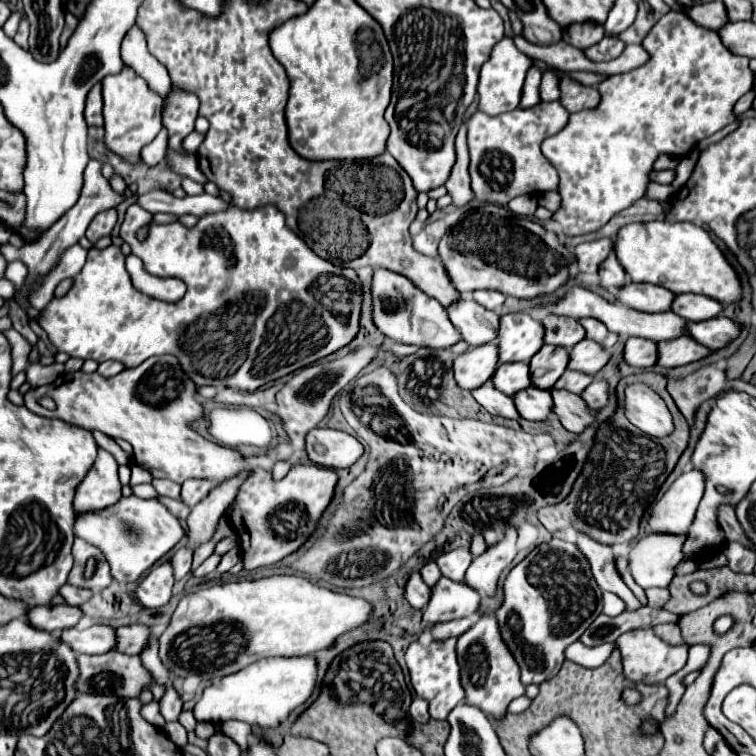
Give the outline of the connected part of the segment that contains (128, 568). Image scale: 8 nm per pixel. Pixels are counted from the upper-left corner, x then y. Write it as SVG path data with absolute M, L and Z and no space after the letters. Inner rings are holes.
M135 495L123 497L113 507L97 513L87 513L77 517L75 535L87 543L99 547L111 565L111 575L119 583L137 583L145 571L153 567L181 537L185 537L177 517L173 517L167 507L157 499L139 499Z

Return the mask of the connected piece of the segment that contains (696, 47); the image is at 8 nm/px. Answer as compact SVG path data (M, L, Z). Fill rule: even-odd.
M669 11L663 15L641 41L641 45L649 53L649 61L629 73L613 75L601 81L597 85L601 103L593 111L573 113L565 129L545 139L541 145L543 155L559 171L557 193L561 195L561 205L551 219L561 225L561 233L565 237L597 231L613 215L645 197L655 159L659 155L669 155L675 159L689 155L701 139L735 121L733 105L739 97L753 89L753 71L749 69L749 59L729 53L717 31L701 29L699 25L689 23L683 13Z

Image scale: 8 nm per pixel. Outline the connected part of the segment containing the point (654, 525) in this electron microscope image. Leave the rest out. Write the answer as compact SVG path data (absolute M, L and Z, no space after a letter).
M687 469L651 509L649 527L659 533L687 533L705 491L705 475Z

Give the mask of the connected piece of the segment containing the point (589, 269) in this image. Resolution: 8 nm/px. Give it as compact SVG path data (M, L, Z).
M597 239L581 243L573 249L581 273L597 273L599 263L613 253L613 239Z

